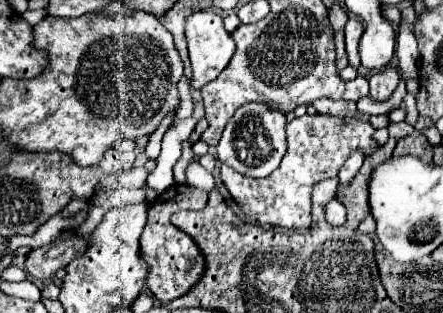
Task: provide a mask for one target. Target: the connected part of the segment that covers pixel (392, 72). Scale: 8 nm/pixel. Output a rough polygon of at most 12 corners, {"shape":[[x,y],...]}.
{"shape":[[392,66],[374,72],[370,98],[386,102],[398,86],[398,70]]}

